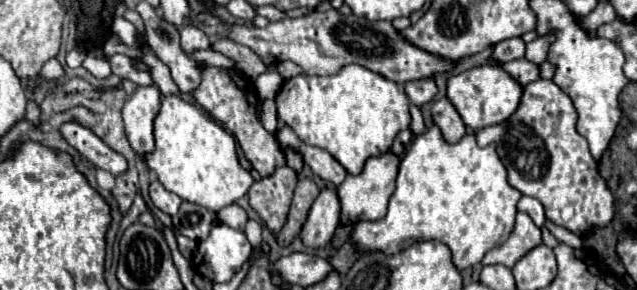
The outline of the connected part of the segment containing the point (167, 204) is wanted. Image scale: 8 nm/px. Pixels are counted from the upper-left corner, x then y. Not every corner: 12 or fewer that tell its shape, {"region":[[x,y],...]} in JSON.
{"region":[[151,176],[149,196],[159,210],[175,216],[181,198]]}

